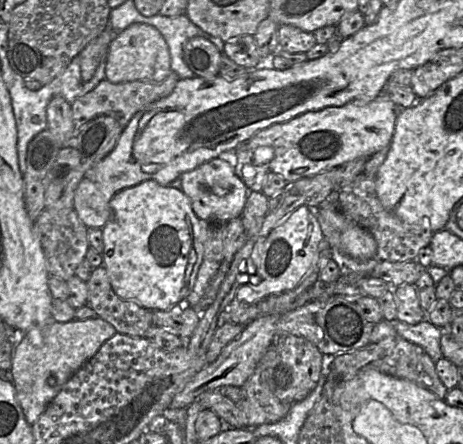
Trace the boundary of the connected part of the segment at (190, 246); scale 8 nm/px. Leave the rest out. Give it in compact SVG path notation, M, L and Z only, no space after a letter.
M154 180L144 181L118 192L109 205L112 217L102 228L102 266L107 271L113 291L121 299L151 311L165 311L177 304L184 304L193 290L203 261L209 223L196 216L190 199L182 191L160 185Z

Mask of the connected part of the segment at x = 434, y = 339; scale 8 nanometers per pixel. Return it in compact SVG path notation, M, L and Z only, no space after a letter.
M427 316L424 320L415 325L404 323L398 319L392 322L397 335L421 346L434 363L443 357L440 338L444 330L433 325L427 320Z

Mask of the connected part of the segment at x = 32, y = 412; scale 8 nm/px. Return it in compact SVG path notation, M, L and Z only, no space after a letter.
M95 317L69 322L53 321L43 329L43 341L40 346L31 344L24 335L22 341L13 349L9 372L13 376L16 399L29 425L36 423L72 375L116 333L116 329L110 323Z

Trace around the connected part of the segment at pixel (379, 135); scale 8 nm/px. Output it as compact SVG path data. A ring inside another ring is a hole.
M381 93L369 103L349 102L340 107L326 107L317 112L307 112L286 123L272 125L257 132L239 147L245 147L252 151L261 146L272 147L274 157L269 163L270 171L279 174L287 182L295 182L304 177L337 168L359 157L371 157L376 152L389 147L399 112L400 108L390 100L389 95Z

